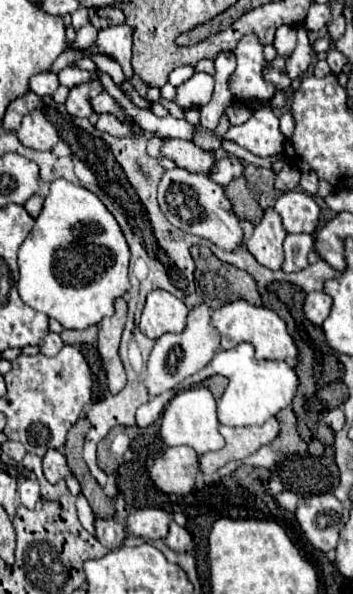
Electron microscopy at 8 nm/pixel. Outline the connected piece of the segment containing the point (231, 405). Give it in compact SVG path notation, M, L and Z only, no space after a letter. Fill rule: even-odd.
M243 342L231 350L219 350L203 370L189 376L181 384L185 384L185 388L189 388L215 374L229 378L229 386L221 396L219 412L217 412L219 422L227 424L227 426L253 426L253 424L261 426L271 416L275 416L279 410L287 408L297 390L297 376L295 376L293 368L289 368L285 362L257 360L253 346L247 342Z

